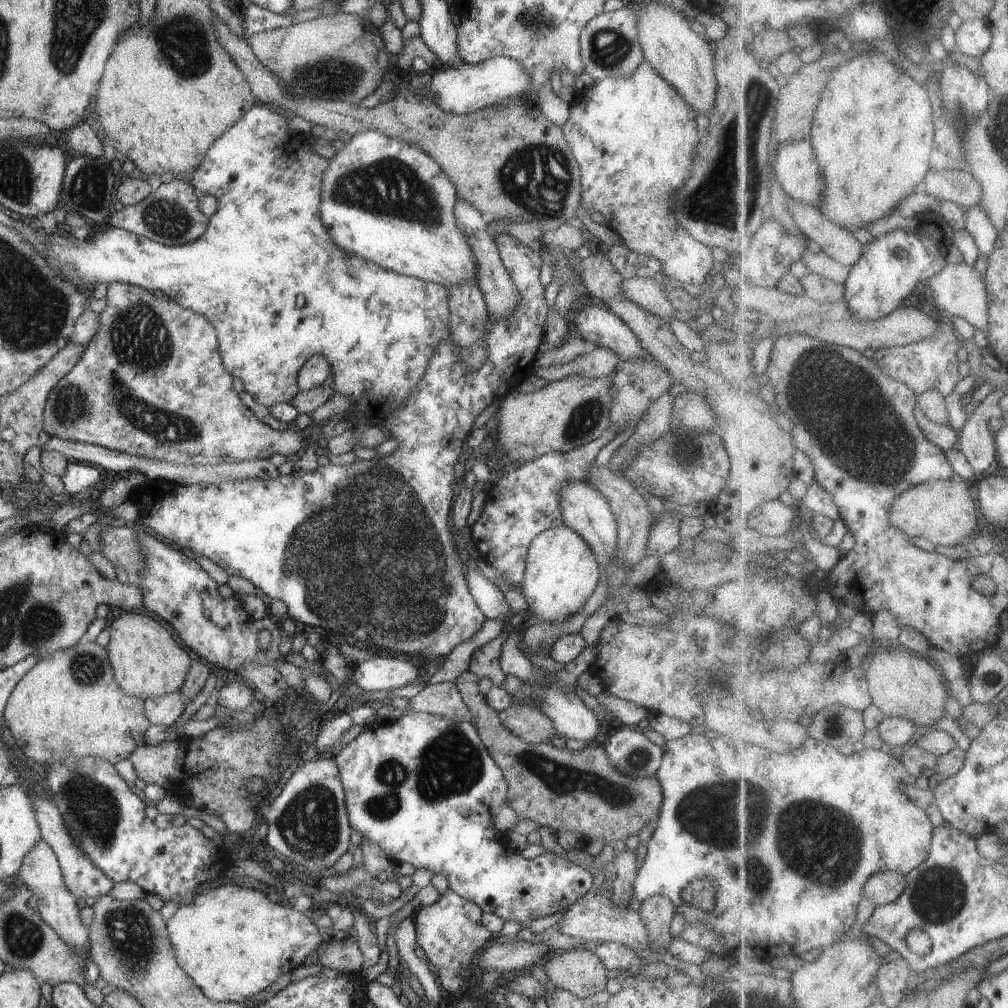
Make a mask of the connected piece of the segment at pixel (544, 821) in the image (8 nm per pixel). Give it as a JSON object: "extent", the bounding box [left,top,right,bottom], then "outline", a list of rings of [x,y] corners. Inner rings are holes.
{"extent":[455,669,663,845],"outline":[[[467,669],[455,678],[458,692],[466,706],[473,714],[474,726],[494,762],[502,769],[509,786],[507,805],[516,812],[519,820],[532,820],[538,825],[548,826],[556,832],[574,833],[585,842],[603,838],[605,845],[613,845],[618,840],[625,841],[628,836],[638,835],[650,822],[658,822],[663,801],[663,790],[656,775],[631,777],[620,772],[611,763],[605,748],[597,744],[588,744],[579,751],[559,749],[551,743],[527,743],[519,736],[513,735],[502,723],[499,712],[495,711],[485,700],[478,687],[479,678]]]}

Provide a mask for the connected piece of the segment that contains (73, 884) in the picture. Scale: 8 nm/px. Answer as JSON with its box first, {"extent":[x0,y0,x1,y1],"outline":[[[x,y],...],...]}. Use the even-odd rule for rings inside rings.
{"extent":[31,794,115,900],"outline":[[[33,794],[31,799],[35,808],[36,820],[41,830],[41,838],[48,843],[48,846],[57,856],[62,871],[63,885],[78,899],[94,900],[94,898],[106,895],[115,885],[115,882],[105,872],[102,872],[98,865],[94,864],[92,859],[82,850],[75,836],[70,832],[58,807],[48,798],[43,799],[36,794]]]}

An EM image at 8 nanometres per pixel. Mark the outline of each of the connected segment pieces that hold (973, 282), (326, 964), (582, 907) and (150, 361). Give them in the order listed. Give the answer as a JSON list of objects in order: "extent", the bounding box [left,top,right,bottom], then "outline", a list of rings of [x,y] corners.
[{"extent":[930,262,991,341],"outline":[[[963,262],[959,265],[949,264],[941,273],[934,275],[930,284],[935,292],[935,299],[940,311],[946,317],[960,316],[969,321],[980,333],[982,341],[987,340],[991,329],[991,300],[987,277],[977,265]]]},{"extent":[308,938,363,974],"outline":[[[325,938],[315,952],[311,952],[308,959],[326,969],[353,974],[362,972],[363,956],[358,943],[352,938],[342,940]]]},{"extent":[556,887,651,954],"outline":[[[596,887],[590,889],[582,898],[579,898],[563,911],[563,917],[556,926],[558,930],[567,936],[573,936],[583,941],[609,943],[614,941],[633,948],[639,954],[644,948],[649,948],[651,941],[641,919],[638,909],[633,906],[624,910],[617,907],[605,895],[598,894]]]},{"extent":[43,281,311,466],"outline":[[[118,281],[107,286],[107,305],[101,312],[101,327],[96,336],[85,346],[78,364],[63,376],[47,396],[43,414],[43,430],[51,437],[67,441],[78,441],[98,445],[111,451],[136,455],[147,459],[158,459],[176,466],[219,465],[220,463],[235,463],[238,461],[266,460],[273,454],[292,456],[303,447],[306,449],[306,434],[311,431],[287,430],[280,432],[260,422],[254,413],[244,406],[240,395],[232,388],[232,375],[224,368],[219,352],[218,337],[215,328],[194,311],[182,308],[176,301],[168,298],[157,298],[152,291],[138,285],[129,285]]]}]

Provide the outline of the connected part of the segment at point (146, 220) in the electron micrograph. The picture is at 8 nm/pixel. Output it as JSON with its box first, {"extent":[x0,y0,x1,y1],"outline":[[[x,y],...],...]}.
{"extent":[105,178,209,247],"outline":[[[176,178],[169,184],[162,183],[142,202],[123,207],[122,210],[114,212],[112,217],[108,217],[105,224],[112,224],[113,227],[142,235],[151,241],[169,247],[188,244],[202,236],[209,221],[209,217],[200,212],[199,195],[200,193],[192,188],[188,181]]]}

